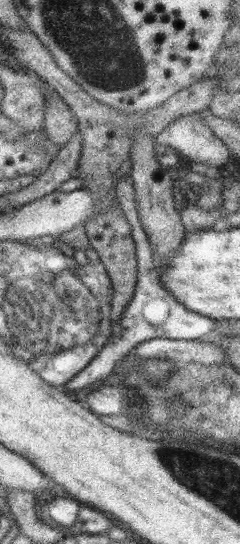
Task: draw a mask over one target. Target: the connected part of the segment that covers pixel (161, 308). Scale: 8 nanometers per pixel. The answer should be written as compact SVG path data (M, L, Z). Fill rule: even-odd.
M120 175L115 185L115 196L119 209L125 214L126 220L129 222L129 229L135 244L137 256L137 273L134 292L132 298L125 306L121 317L115 322L115 325L110 324L111 331L107 341L103 347L92 357L92 360L78 373L75 374L68 382L65 382L62 388L68 390L80 390L96 382L103 380L111 373L115 367L117 360L121 360L124 355L132 353L133 348L149 338L169 338L172 340L192 340L200 338L203 334L213 332L213 322L216 319L200 316L191 310L186 310L182 304L163 287L158 278L158 271L155 268L153 260L152 244L148 242L146 234L143 232L141 222L137 217L135 209L135 190L130 175Z

